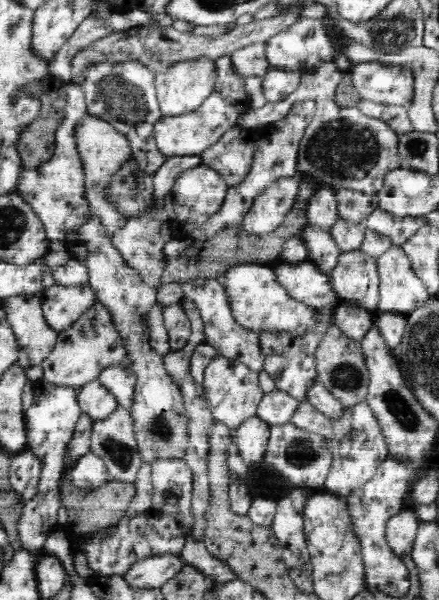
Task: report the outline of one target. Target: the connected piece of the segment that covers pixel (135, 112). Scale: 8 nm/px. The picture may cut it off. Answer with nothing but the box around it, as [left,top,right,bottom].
[78,61,165,174]

